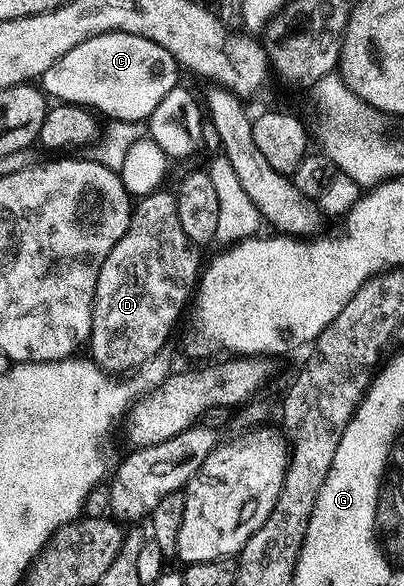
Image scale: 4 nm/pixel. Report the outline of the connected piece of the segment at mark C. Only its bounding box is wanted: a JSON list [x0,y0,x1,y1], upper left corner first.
[40,32,180,121]

